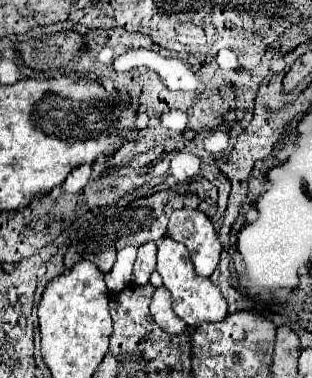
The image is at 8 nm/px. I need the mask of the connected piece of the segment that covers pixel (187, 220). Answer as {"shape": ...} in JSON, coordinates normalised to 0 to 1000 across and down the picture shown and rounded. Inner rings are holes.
{"shape":[[[638,553],[561,558],[542,579],[535,622],[606,659],[625,722],[638,733],[676,733],[702,696],[708,643],[676,579],[657,563],[638,563]]]}

